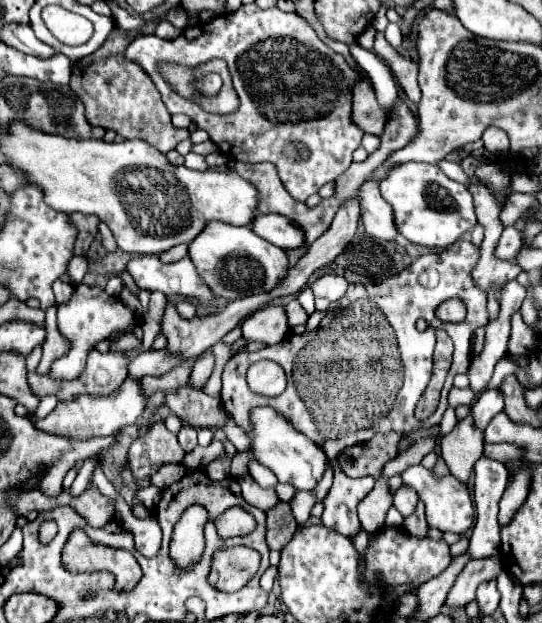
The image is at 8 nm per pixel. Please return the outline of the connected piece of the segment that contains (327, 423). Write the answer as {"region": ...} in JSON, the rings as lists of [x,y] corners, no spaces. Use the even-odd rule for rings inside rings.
{"region":[[[457,241],[449,249],[441,253],[429,253],[413,261],[413,269],[401,271],[397,277],[389,277],[383,283],[377,285],[351,285],[347,297],[355,297],[355,301],[347,303],[347,307],[341,307],[335,311],[335,315],[329,313],[319,313],[315,311],[309,321],[307,321],[307,331],[303,335],[287,335],[281,343],[265,347],[257,353],[235,353],[223,371],[223,391],[221,391],[221,405],[225,413],[245,431],[251,433],[251,409],[257,405],[269,405],[273,407],[279,415],[287,417],[299,433],[307,435],[315,445],[319,445],[325,453],[341,453],[343,449],[349,447],[349,437],[373,437],[375,433],[409,433],[417,429],[431,429],[439,425],[443,411],[447,409],[447,393],[453,387],[453,377],[457,373],[467,373],[471,365],[471,335],[477,327],[487,325],[487,297],[483,291],[475,287],[471,281],[471,271],[479,259],[479,247],[471,245],[469,241]],[[447,299],[461,299],[467,307],[467,319],[463,323],[443,323],[435,315],[435,307],[439,307]],[[423,317],[429,321],[429,329],[425,333],[419,333],[415,329],[417,319]],[[435,329],[445,329],[449,337],[453,339],[455,353],[453,353],[453,365],[449,371],[449,377],[445,381],[443,393],[441,393],[441,403],[437,411],[429,417],[429,421],[417,421],[413,417],[413,409],[423,395],[429,375],[431,375],[431,353],[435,345]],[[303,349],[303,365],[297,365],[297,377],[293,377],[293,363],[297,353]],[[259,359],[271,359],[279,363],[285,369],[287,375],[287,391],[279,397],[261,397],[253,395],[247,387],[245,373],[251,363]]]}

